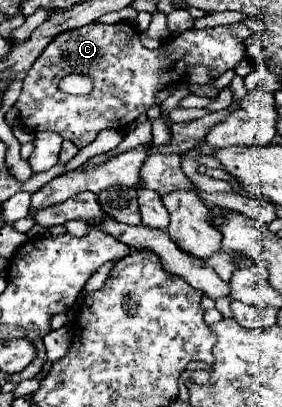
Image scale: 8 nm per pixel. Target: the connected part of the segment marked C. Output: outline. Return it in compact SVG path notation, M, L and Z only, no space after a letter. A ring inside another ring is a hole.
M248 17L246 21L234 25L188 29L182 35L170 37L158 49L146 49L140 43L138 31L130 23L92 23L82 29L60 33L30 67L26 79L22 81L22 93L16 101L16 109L22 115L24 127L32 131L56 129L76 147L84 147L92 143L102 129L116 129L118 125L126 127L136 121L140 113L152 107L156 93L178 83L190 67L202 63L208 67L212 77L234 69L246 57L244 41L260 31L264 31L264 21L258 17ZM68 73L94 75L92 93L62 93L58 83Z

